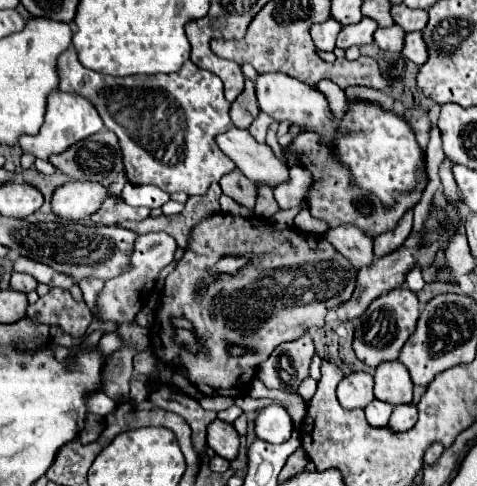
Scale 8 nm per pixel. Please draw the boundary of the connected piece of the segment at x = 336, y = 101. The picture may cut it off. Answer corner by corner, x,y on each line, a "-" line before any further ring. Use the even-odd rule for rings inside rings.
322,80
322,82
318,82
318,90
328,96
332,112
340,118
342,112
344,112
344,106
346,106
346,94
344,94
344,90
338,88
332,80

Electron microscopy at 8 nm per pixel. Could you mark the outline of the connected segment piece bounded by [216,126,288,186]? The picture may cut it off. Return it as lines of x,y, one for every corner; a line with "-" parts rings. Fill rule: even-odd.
230,126
230,130
226,130
224,134
218,134
216,142
218,148
228,158
232,158
232,162
252,182
276,186
288,180
288,168
274,156
268,144
258,144
248,130

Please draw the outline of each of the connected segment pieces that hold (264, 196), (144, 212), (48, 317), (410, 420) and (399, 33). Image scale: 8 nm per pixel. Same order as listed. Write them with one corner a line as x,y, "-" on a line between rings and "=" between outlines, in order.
258,186
258,198
256,198
256,208
254,208
256,216
272,218
278,210
280,208
278,208
278,202
276,202
272,190
266,186
=
108,196
102,202
100,210
90,216
90,220
94,224
118,224
124,220
144,220
148,216
150,216
150,208
134,208
128,206
122,198
=
52,288
46,296
38,298
36,304
28,306
28,318
38,324
58,326
66,334
80,338
92,322
92,312
84,304
72,300
68,290
=
410,402
406,406
396,406
394,408
388,426
396,432
404,432
404,430
410,430
416,420
418,420
418,408
416,408
416,404
=
390,26
390,28
378,28
374,32
374,42
388,52
400,52
404,44
404,30
400,26

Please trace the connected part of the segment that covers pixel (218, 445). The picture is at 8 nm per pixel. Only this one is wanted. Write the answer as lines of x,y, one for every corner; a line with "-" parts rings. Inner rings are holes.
214,420
208,426
208,446
222,458
234,460
238,454
238,432
232,424

